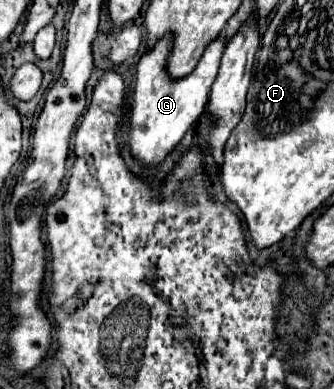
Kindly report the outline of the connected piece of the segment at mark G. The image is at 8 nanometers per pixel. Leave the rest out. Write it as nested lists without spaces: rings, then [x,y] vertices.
[[[165,37],[161,39],[153,51],[147,51],[139,59],[137,67],[137,83],[133,89],[131,99],[131,133],[129,133],[129,151],[131,155],[149,169],[157,169],[165,157],[179,145],[187,129],[201,117],[205,111],[205,103],[211,91],[211,85],[217,77],[221,55],[225,41],[215,39],[203,53],[201,61],[193,69],[191,75],[183,79],[169,79],[165,73],[165,57],[169,55],[171,41]]]

